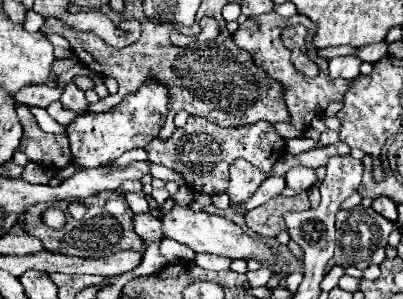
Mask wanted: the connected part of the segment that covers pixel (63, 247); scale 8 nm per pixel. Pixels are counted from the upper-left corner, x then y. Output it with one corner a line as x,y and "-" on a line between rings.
100,192
90,198
86,198
86,214
82,220
74,220
70,214
66,216
66,228
64,230
52,230
48,228
42,218
38,208
48,208
50,204
36,204
30,206
24,214
24,232
36,236
42,240
44,248
54,254
64,254
64,256
82,256
82,258
96,258
104,254
114,254
120,250
136,250
138,254
144,254
148,244
134,234
132,226
132,210
124,198
124,194
118,192

